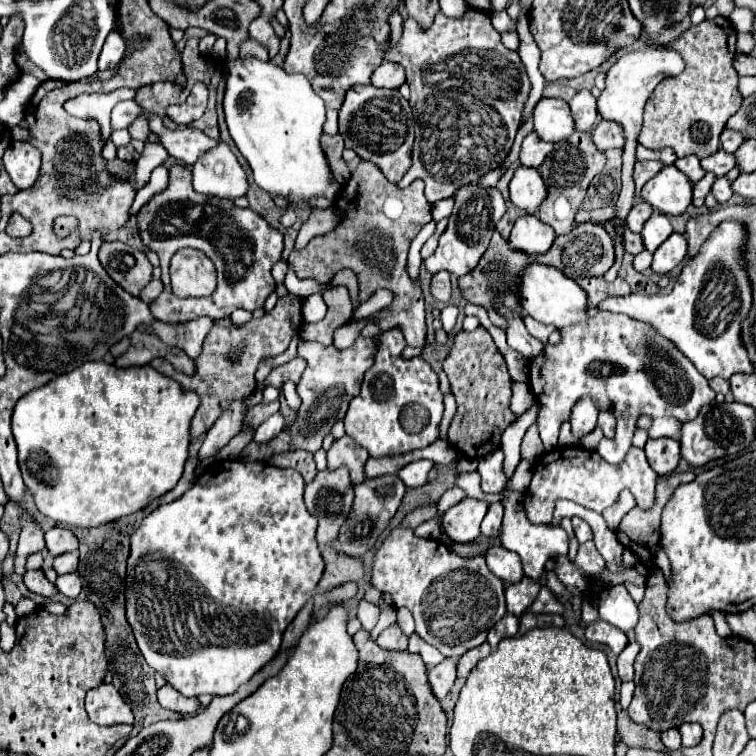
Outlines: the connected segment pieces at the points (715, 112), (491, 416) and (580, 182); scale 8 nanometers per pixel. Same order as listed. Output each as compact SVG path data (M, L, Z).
M703 20L701 24L691 26L671 46L681 52L687 66L681 76L663 80L663 84L653 90L645 104L639 144L649 150L661 150L669 146L675 150L677 158L687 154L705 158L719 150L719 134L743 102L743 96L737 88L739 76L733 70L735 34L731 34L729 42L725 28L721 28L715 20Z
M485 328L477 332L457 332L453 346L443 360L443 370L449 376L451 390L457 400L457 412L449 424L449 444L467 458L483 458L501 448L501 434L517 416L509 410L511 400L511 378L507 372L505 358L497 350L493 338Z
M573 132L565 140L557 142L553 146L553 152L539 166L539 172L549 188L549 196L539 206L537 216L543 224L549 224L557 236L573 230L575 212L577 212L581 200L585 198L591 180L603 170L603 166L605 166L605 154L597 150L597 146L591 140L591 134L587 134L587 132Z

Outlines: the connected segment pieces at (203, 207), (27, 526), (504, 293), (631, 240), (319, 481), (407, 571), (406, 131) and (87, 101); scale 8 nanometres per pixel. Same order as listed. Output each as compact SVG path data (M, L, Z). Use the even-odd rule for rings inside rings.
M175 164L169 168L169 184L163 192L155 194L141 210L137 216L137 224L139 224L139 234L141 240L147 248L151 248L153 252L157 252L159 260L161 260L161 282L163 282L163 292L149 304L151 314L161 320L161 322L187 322L187 320L195 320L199 316L209 316L209 318L227 318L231 316L233 310L243 308L253 312L255 308L261 308L265 298L275 290L275 280L271 276L271 268L273 264L281 258L281 250L283 250L283 236L273 230L259 214L255 214L249 208L239 208L235 206L231 200L223 200L223 198L207 198L203 204L195 204L195 190L192 186L192 173L189 168ZM179 248L195 248L201 250L207 258L211 258L211 262L217 268L217 290L209 296L209 298L177 298L171 292L171 284L169 284L169 260L171 256L179 250Z
M23 518L23 532L19 536L19 546L17 546L17 554L15 554L15 574L23 576L25 570L25 562L27 556L33 552L41 552L45 548L45 540L43 540L43 530L31 520L31 518Z
M495 230L495 232L493 232L493 238L491 238L491 244L489 244L487 252L483 254L483 258L479 260L479 264L477 264L469 274L465 274L465 276L459 278L461 292L463 292L463 296L465 296L471 304L481 304L481 306L485 306L485 308L489 310L489 318L491 318L491 322L493 322L495 326L505 328L507 322L505 322L505 318L501 318L499 314L493 312L491 300L499 296L499 298L503 300L503 304L507 304L511 310L517 310L517 312L519 312L521 308L519 308L519 300L515 300L515 280L519 280L519 272L523 272L523 268L525 268L531 260L535 260L535 258L533 258L533 256L527 256L527 254L523 254L523 252L515 252L515 250L507 248L507 240L503 240L503 236Z
M625 226L625 232L623 232L623 244L625 244L625 252L629 252L629 254L633 254L633 256L637 256L639 252L645 250L643 240L641 240L641 234L629 232L627 226Z
M345 466L337 470L321 470L305 484L305 506L319 520L317 542L329 544L339 534L339 526L347 520L353 502L353 484Z
M395 526L375 550L371 562L371 586L389 594L395 608L407 608L413 614L415 632L447 658L459 658L467 650L481 646L487 640L487 632L507 614L503 582L491 576L485 556L475 556L471 560L459 558L443 542L415 536L409 526Z
M371 84L349 88L339 110L339 134L345 140L345 148L351 148L359 158L373 162L389 182L397 184L411 166L415 118L409 102L399 90L375 88Z
M119 88L119 90L113 90L109 94L83 94L83 96L77 96L75 100L69 100L65 104L65 110L71 116L99 122L101 138L107 142L111 138L109 114L111 114L115 104L119 104L121 100L127 100L127 98L135 98L135 90Z

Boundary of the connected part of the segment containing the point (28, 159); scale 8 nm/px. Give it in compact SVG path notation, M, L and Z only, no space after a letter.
M13 142L3 156L3 164L17 190L27 190L39 176L41 152L29 142Z

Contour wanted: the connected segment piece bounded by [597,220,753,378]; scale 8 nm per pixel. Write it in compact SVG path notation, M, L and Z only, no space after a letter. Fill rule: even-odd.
M737 220L719 224L705 240L701 252L691 258L669 294L629 294L599 302L599 310L621 312L647 322L661 336L667 336L695 364L705 378L731 378L733 374L753 374L749 356L739 344L739 324L751 308L751 284L743 266L745 228Z

